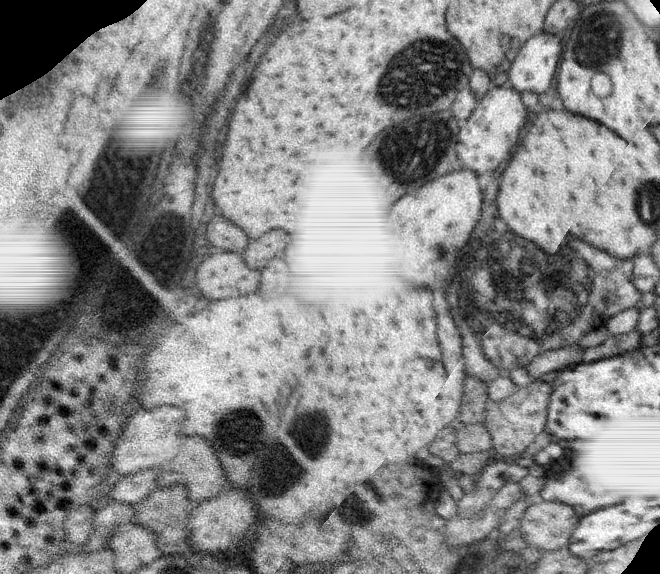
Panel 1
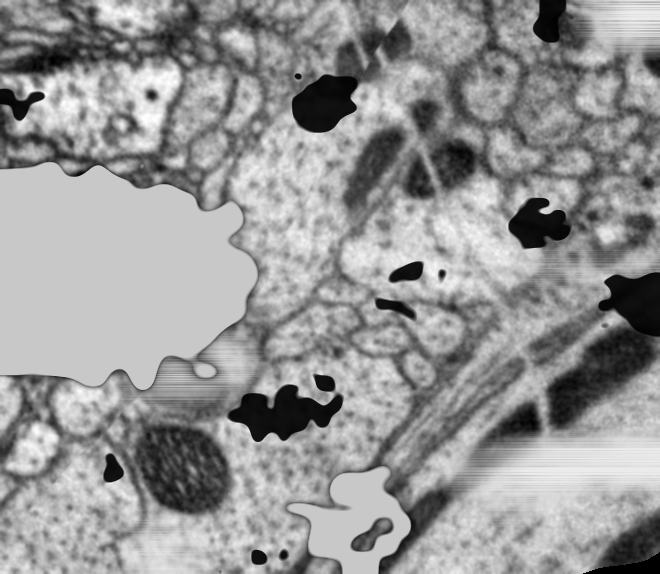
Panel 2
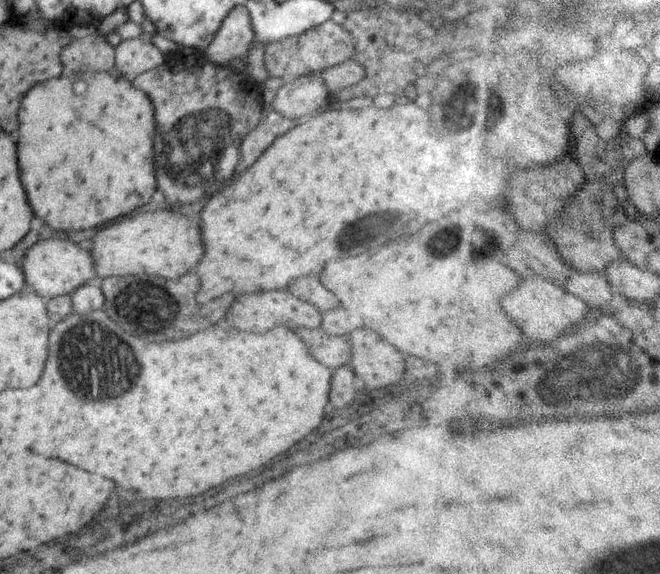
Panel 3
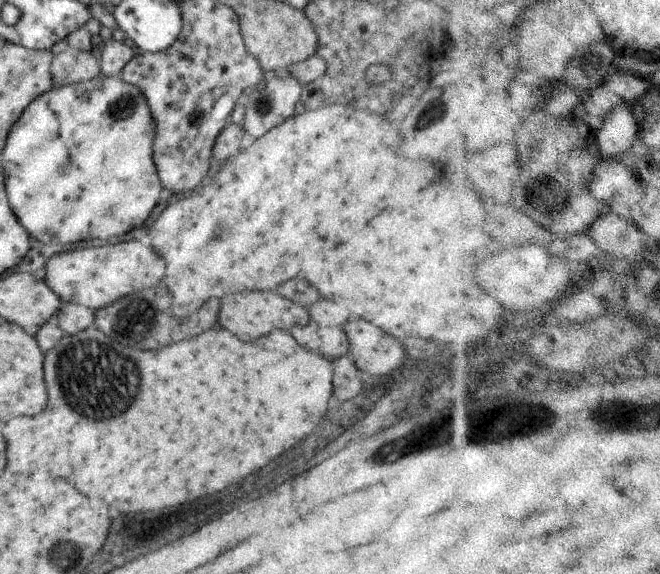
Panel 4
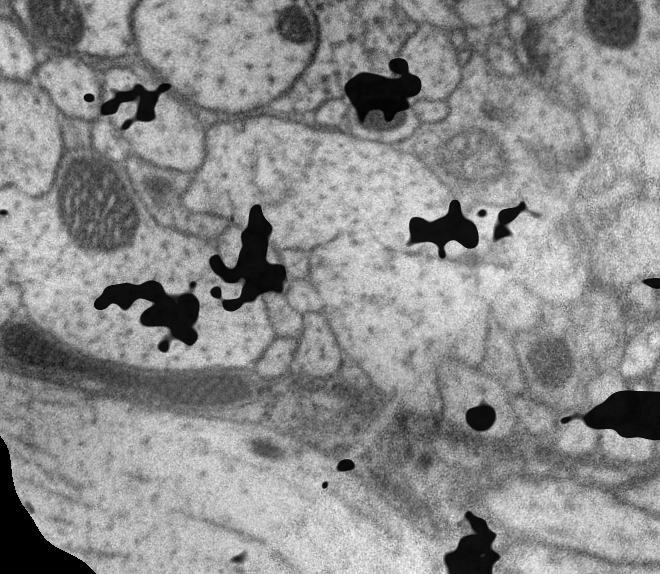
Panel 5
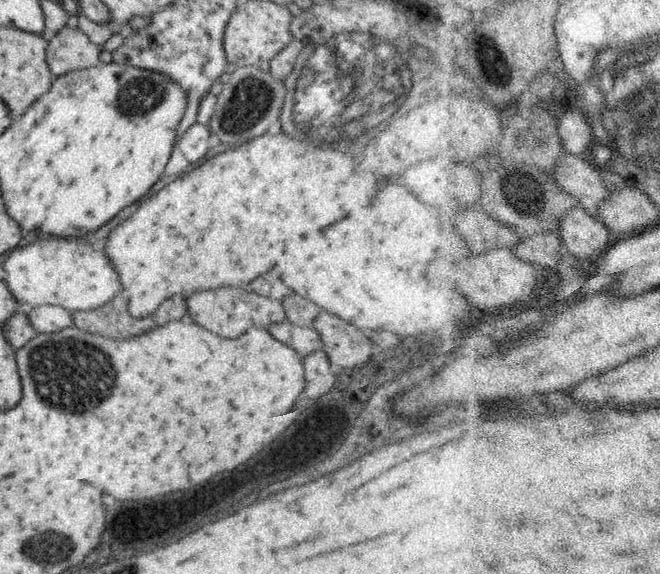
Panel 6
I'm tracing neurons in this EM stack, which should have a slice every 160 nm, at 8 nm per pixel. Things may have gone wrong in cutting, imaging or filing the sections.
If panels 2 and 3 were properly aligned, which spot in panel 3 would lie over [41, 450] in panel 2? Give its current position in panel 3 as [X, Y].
[8, 287]

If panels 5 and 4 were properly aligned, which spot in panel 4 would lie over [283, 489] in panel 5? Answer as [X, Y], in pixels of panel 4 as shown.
[432, 472]

